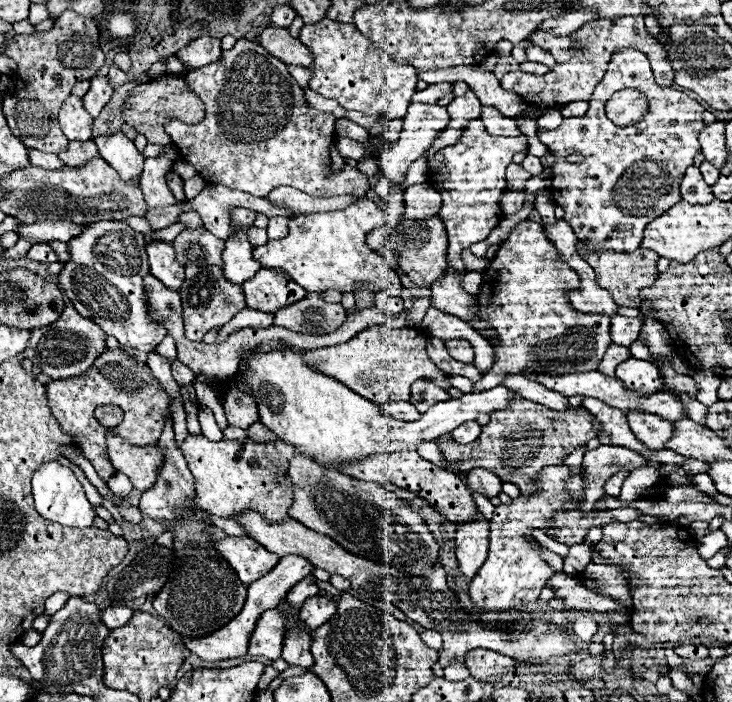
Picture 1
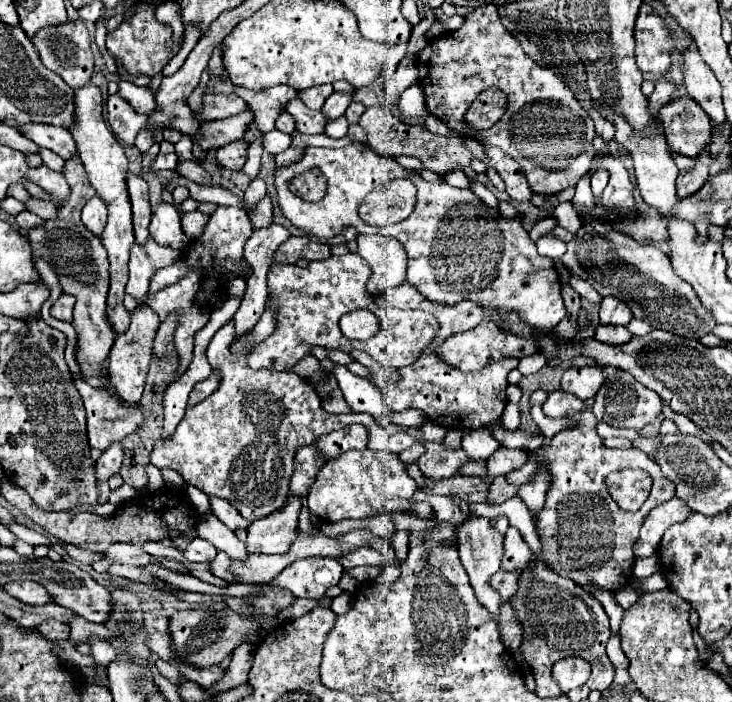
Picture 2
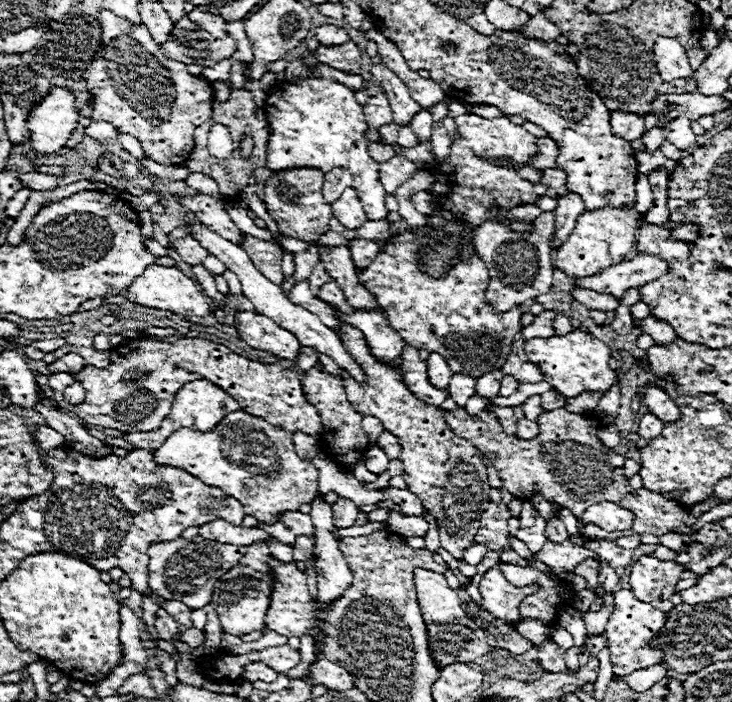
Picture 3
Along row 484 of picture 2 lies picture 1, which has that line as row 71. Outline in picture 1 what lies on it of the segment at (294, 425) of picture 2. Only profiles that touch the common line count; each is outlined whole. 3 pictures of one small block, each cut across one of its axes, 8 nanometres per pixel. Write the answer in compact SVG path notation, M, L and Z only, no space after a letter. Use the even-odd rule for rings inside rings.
M244 38L238 40L232 50L222 52L222 58L218 62L188 72L184 80L204 102L206 116L196 126L172 120L168 122L166 132L180 150L182 160L192 164L196 168L196 174L202 176L208 184L242 190L256 198L266 198L272 190L280 186L292 186L310 196L324 198L338 194L352 194L360 198L368 194L370 182L357 168L346 166L340 172L331 174L330 142L336 138L336 118L328 112L318 112L310 108L304 100L302 88L290 76L286 64L270 56L264 48L260 48L258 42L250 42Z

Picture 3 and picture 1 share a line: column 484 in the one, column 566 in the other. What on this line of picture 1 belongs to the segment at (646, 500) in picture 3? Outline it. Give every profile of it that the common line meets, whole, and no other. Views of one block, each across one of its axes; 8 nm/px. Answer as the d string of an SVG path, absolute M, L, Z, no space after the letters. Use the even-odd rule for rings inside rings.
M514 398L510 408L496 410L486 426L482 426L482 434L478 440L463 445L452 440L450 434L442 434L436 438L442 458L460 472L468 472L472 468L486 468L496 474L502 482L512 482L520 488L520 492L530 494L534 488L532 482L536 476L554 464L562 464L568 454L572 454L578 446L584 446L588 440L596 438L594 418L582 406L568 408L566 412L548 410L540 404L528 402L526 398Z

